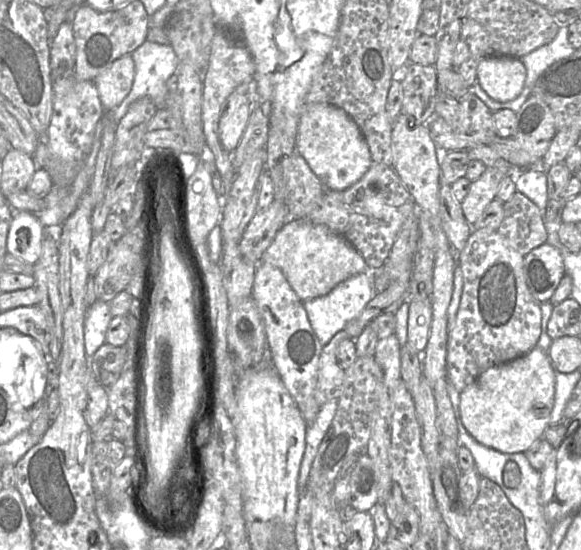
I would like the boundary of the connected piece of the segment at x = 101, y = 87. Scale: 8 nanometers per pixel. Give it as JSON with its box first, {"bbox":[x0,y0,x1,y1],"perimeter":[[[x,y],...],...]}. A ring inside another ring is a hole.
{"bbox":[93,54,134,111],"perimeter":[[[126,54],[93,81],[105,111],[120,105],[131,90],[134,77],[134,61],[131,54]]]}

